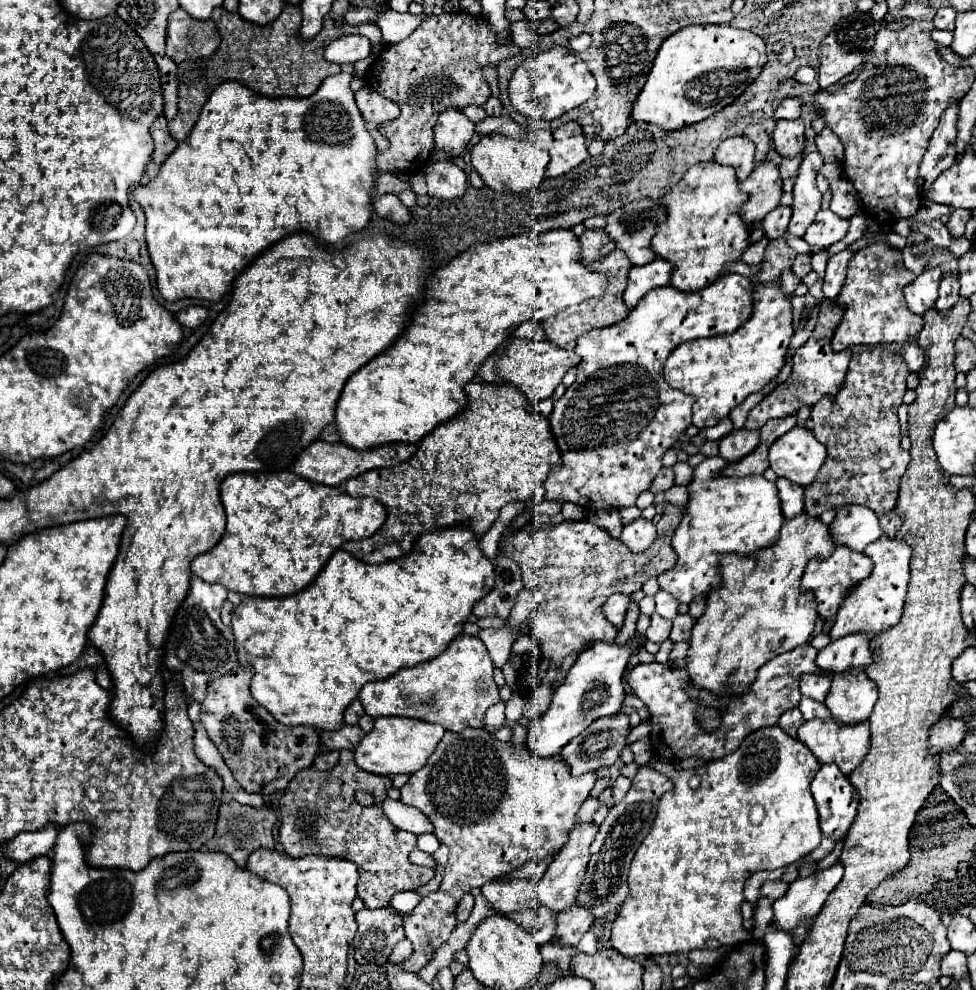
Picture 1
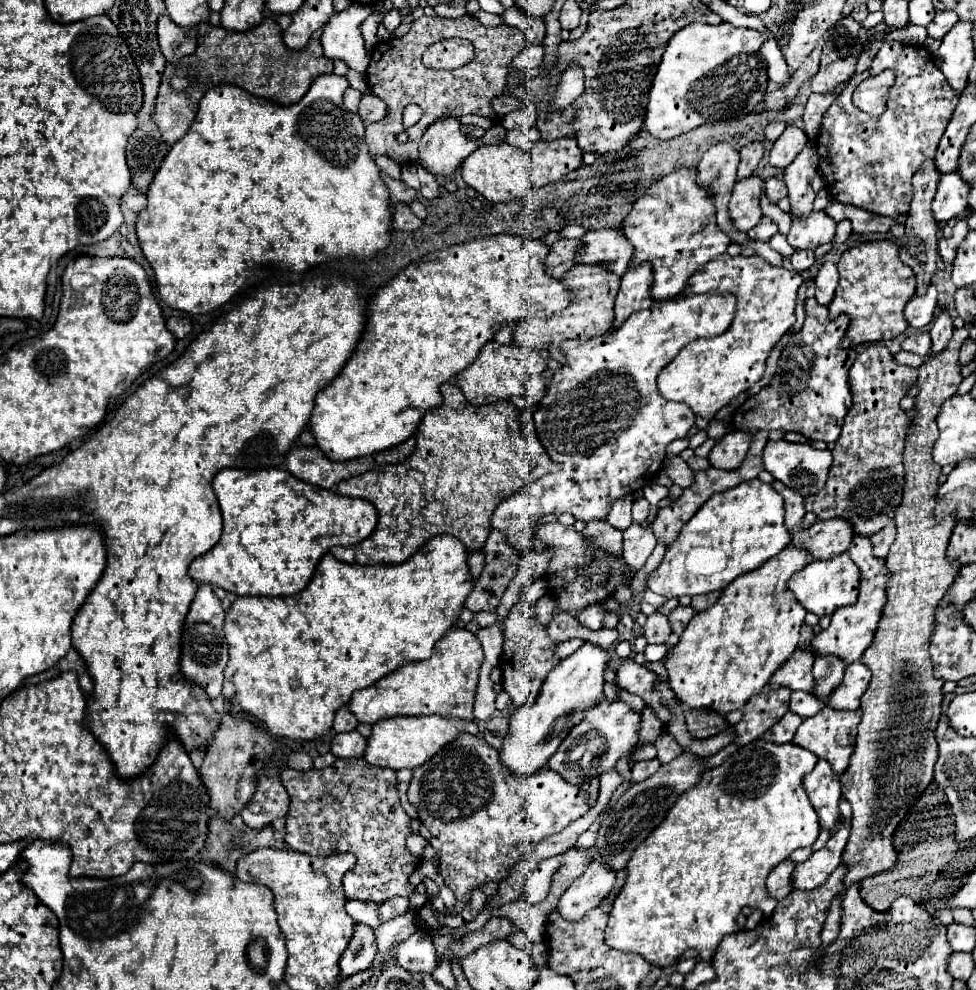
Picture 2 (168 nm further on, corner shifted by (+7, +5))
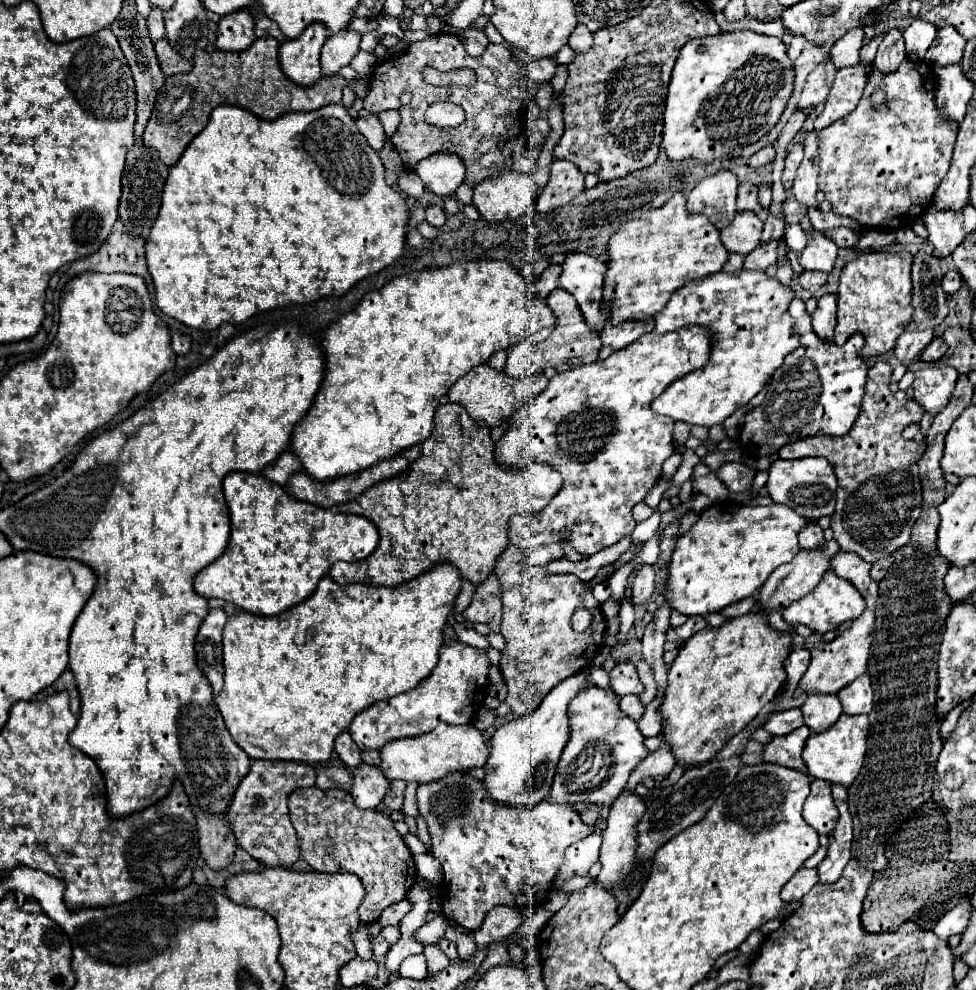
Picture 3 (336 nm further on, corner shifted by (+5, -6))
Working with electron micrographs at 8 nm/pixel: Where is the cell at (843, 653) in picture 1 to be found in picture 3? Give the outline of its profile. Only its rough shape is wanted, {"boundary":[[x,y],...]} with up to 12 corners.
{"boundary":[[811,694],[801,706],[813,734],[843,712],[835,694]]}

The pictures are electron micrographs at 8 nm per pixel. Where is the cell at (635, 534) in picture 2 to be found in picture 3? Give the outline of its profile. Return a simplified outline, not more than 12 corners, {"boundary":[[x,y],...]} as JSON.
{"boundary":[[655,570],[637,572],[631,590],[633,606],[647,604],[655,590]]}

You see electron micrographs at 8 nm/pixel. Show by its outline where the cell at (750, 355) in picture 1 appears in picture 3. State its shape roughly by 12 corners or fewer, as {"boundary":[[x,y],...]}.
{"boundary":[[765,272],[683,284],[657,334],[697,324],[707,366],[651,408],[723,424],[799,346]]}

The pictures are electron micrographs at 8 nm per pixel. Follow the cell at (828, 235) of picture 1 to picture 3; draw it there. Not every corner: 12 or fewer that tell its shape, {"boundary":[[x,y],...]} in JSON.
{"boundary":[[821,232],[809,234],[799,264],[831,272],[837,246]]}

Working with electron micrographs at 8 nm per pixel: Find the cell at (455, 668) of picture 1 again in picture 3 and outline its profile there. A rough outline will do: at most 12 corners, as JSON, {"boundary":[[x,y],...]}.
{"boundary":[[441,646],[427,680],[359,712],[361,750],[469,724],[483,706],[485,650]]}

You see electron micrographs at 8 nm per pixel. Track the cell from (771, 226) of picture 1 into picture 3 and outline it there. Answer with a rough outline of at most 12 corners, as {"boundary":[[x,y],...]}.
{"boundary":[[771,240],[747,254],[745,270],[765,270],[777,262]]}

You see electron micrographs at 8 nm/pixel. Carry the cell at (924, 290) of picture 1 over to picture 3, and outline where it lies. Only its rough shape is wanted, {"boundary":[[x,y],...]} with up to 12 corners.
{"boundary":[[933,330],[903,332],[893,354],[903,364],[919,362]]}

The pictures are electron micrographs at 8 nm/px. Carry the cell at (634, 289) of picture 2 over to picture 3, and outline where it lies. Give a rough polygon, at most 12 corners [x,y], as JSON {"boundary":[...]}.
{"boundary":[[653,320],[625,322],[601,332],[601,354],[605,360],[641,334],[655,328]]}

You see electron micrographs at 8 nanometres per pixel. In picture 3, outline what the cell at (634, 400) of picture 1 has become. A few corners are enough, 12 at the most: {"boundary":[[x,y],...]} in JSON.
{"boundary":[[701,326],[555,374],[497,442],[563,486],[513,516],[527,562],[617,544],[675,452],[651,402],[703,368]]}

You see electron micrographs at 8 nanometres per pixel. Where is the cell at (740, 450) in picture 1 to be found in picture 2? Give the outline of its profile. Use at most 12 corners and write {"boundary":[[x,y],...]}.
{"boundary":[[731,431],[709,453],[717,469],[735,469],[745,459],[751,435]]}

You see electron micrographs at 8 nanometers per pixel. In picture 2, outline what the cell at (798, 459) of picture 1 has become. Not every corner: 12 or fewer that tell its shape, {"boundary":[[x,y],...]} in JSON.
{"boundary":[[769,441],[765,469],[807,497],[823,489],[829,449]]}

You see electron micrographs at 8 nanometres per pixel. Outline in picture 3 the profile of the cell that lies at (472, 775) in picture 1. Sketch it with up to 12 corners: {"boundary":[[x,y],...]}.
{"boundary":[[453,772],[417,788],[469,932],[541,904],[589,836],[571,804],[491,802]]}

